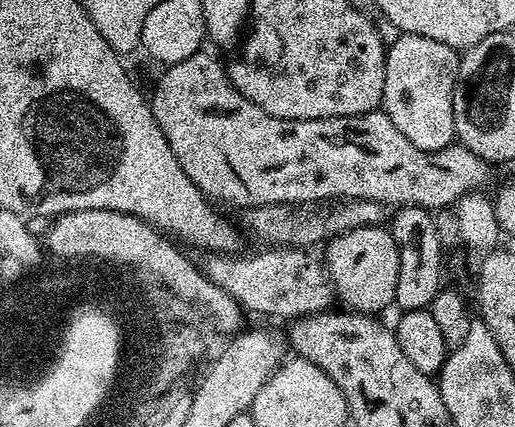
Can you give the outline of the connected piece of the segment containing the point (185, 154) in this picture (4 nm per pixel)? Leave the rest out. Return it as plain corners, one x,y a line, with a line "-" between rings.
207,52
194,53
189,59
181,59
181,63
166,66
155,90
149,93
149,104
169,147
173,147
173,155
177,155
177,163
181,163
185,175
189,175
191,182
212,202
224,201
227,205
242,207
299,207
304,203
327,203
330,197
339,197
335,199
378,201
384,207
419,205
436,211
454,206
466,193
482,190
491,177
487,162
464,145
452,143
443,152
432,154
413,147
382,111
308,121
269,115
241,95
232,74
228,70
226,73
222,63

